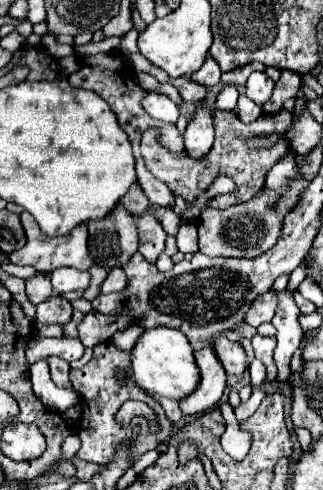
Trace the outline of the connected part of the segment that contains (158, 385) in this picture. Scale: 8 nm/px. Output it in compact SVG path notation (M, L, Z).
M175 328L145 330L131 352L131 360L133 360L135 382L151 394L167 396L179 402L181 398L187 398L189 394L193 394L201 382L201 374L199 374L199 366L193 356L193 348L189 346L181 330L175 330Z

